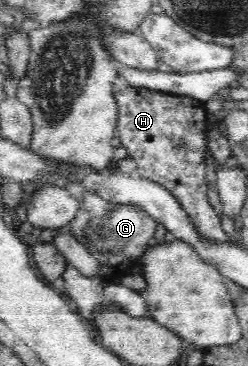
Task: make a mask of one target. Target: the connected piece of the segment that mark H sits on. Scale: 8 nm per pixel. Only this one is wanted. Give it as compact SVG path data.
M136 85L114 90L113 96L118 108L117 134L138 166L136 176L162 185L179 200L188 219L204 240L227 241L227 234L221 229L221 219L211 208L207 197L205 152L209 127L205 101Z

